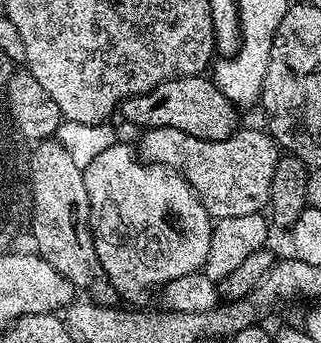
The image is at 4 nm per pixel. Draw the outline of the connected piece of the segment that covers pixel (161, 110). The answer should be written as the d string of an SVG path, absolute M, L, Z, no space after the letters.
M208 76L172 77L170 81L159 83L149 93L132 97L122 103L119 110L121 121L137 126L138 130L175 127L175 131L187 131L195 139L222 141L237 132L239 122L235 107L219 90Z

